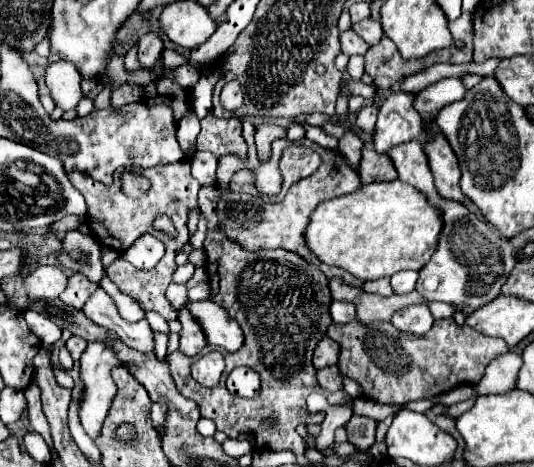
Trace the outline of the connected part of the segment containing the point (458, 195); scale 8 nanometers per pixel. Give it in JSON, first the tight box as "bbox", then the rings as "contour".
{"bbox":[422,131,466,203],"contour":[[[436,131],[436,141],[424,141],[422,145],[424,145],[424,153],[428,157],[438,193],[446,199],[464,203],[466,197],[460,189],[458,159],[456,159],[452,147],[448,145],[446,137],[440,131]]]}

